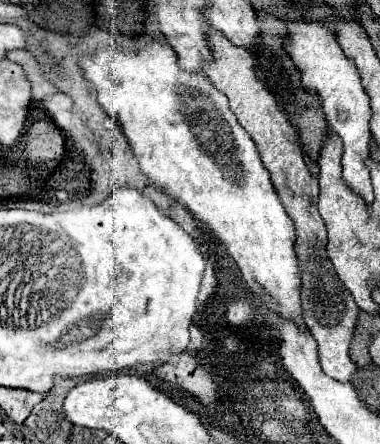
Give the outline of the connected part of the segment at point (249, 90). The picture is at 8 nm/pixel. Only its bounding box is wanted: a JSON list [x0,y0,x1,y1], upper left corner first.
[202,26,360,382]

